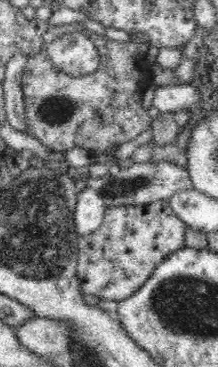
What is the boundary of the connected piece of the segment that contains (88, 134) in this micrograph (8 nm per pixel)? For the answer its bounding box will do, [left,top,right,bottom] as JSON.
[22,32,152,157]

